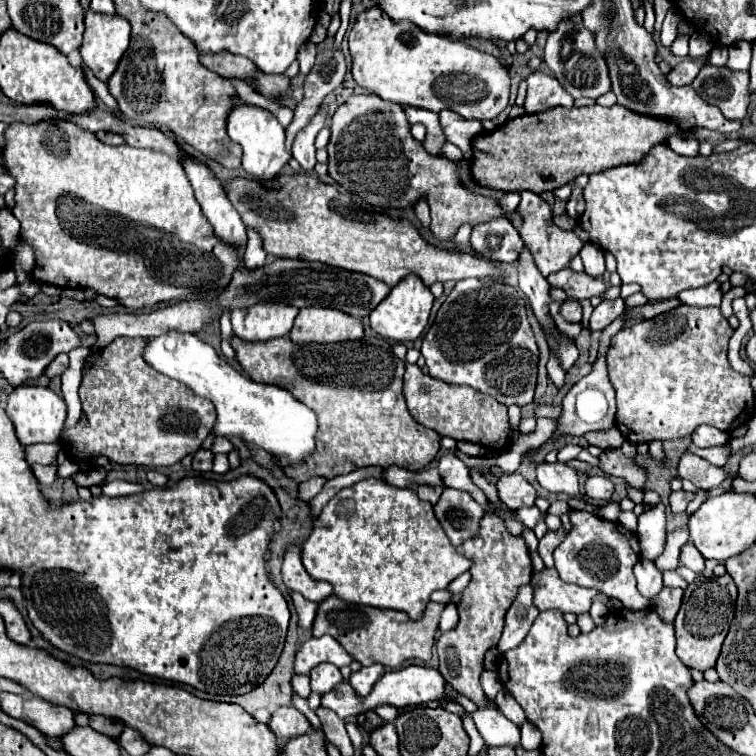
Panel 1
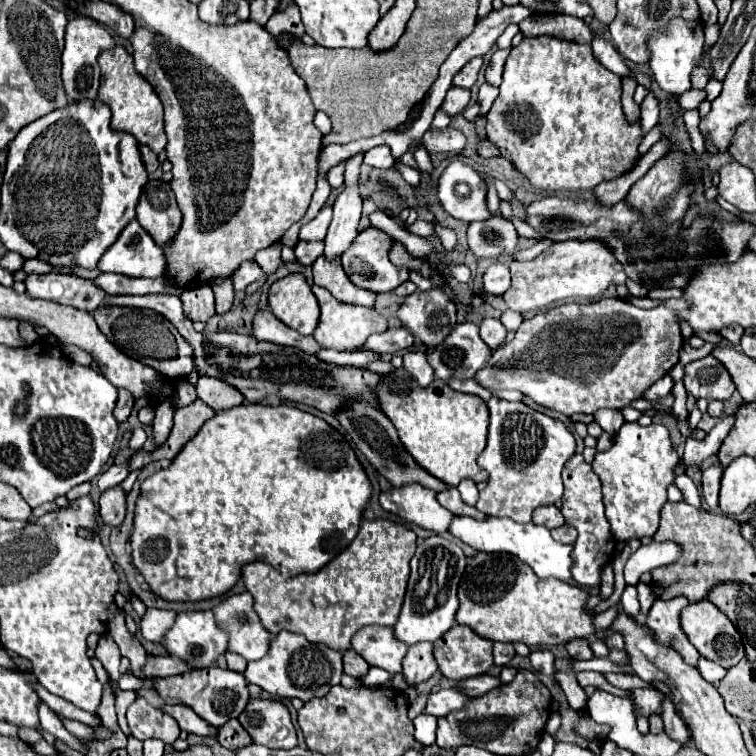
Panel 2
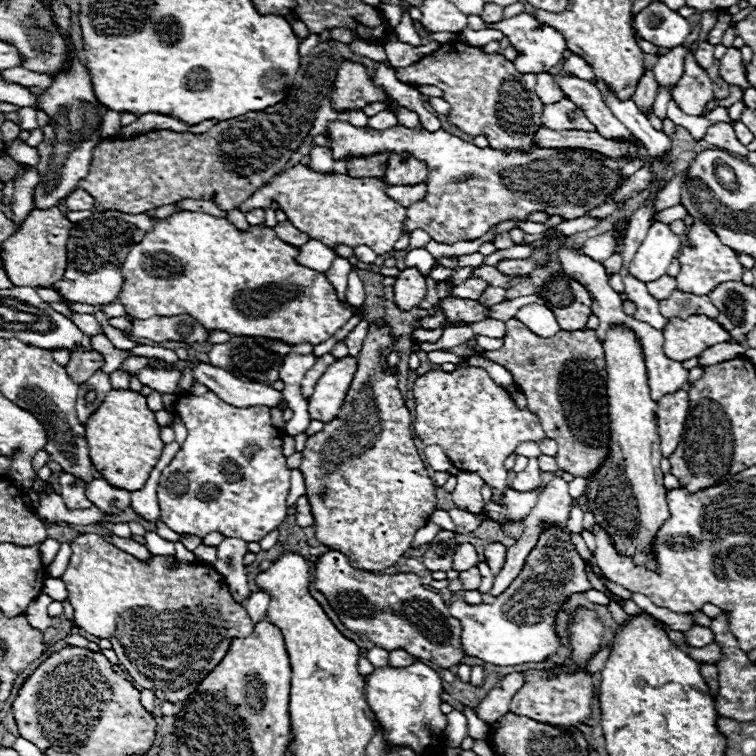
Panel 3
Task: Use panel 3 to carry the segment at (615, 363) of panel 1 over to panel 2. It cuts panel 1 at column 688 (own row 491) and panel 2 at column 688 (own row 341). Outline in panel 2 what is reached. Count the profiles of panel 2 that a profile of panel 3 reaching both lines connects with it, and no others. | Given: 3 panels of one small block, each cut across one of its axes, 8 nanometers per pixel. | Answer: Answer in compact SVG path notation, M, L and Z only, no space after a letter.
M712 354L686 364L684 386L694 398L706 400L728 400L736 390L728 370Z

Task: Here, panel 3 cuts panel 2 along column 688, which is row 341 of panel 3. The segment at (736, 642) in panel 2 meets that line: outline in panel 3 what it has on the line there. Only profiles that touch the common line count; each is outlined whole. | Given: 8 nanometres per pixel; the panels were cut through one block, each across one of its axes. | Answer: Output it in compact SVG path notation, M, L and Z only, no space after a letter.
M612 326L604 340L606 350L606 384L608 384L608 418L610 418L610 446L608 458L602 466L586 480L586 508L594 514L596 522L608 532L610 542L622 556L630 556L634 564L644 566L646 570L658 570L654 562L654 538L660 526L670 518L668 498L664 488L664 474L660 470L660 446L658 446L658 424L656 424L656 410L658 404L650 400L650 389L645 366L642 346L638 336L626 326Z

